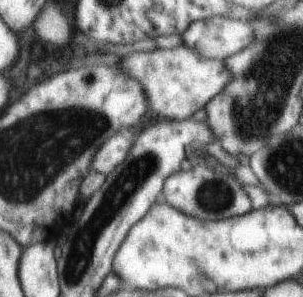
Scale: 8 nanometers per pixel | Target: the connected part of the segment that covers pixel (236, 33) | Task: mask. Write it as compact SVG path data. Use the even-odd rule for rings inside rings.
M219 16L197 21L181 35L182 44L208 59L223 59L250 46L255 38L249 23Z

